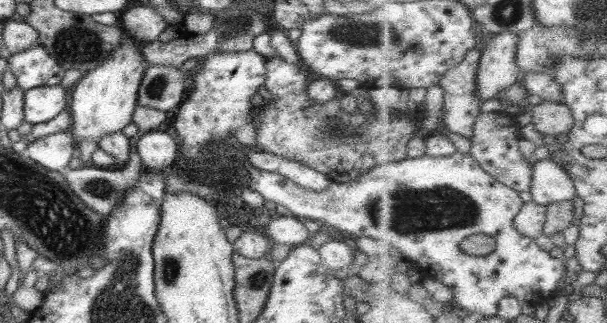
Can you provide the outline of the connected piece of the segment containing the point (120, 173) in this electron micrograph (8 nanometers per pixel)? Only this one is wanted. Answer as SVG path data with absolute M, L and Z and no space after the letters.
M131 154L129 162L127 161L122 168L67 168L63 171L63 175L69 188L89 210L93 210L95 214L107 216L107 214L113 212L113 208L120 203L120 200L123 200L124 192L127 192L128 188L132 187L132 184L138 180L143 170L139 156L137 156L137 154Z

